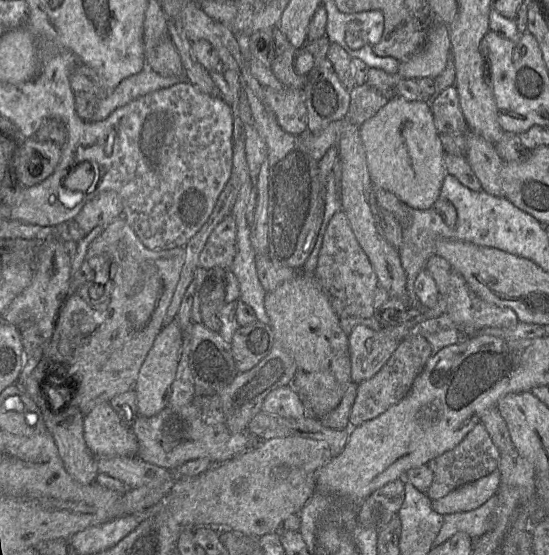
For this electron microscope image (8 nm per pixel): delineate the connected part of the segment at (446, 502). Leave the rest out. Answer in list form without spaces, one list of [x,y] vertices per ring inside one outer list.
[[[499,469],[474,482],[464,484],[446,496],[432,500],[432,509],[441,515],[475,510],[494,496],[501,484]]]

